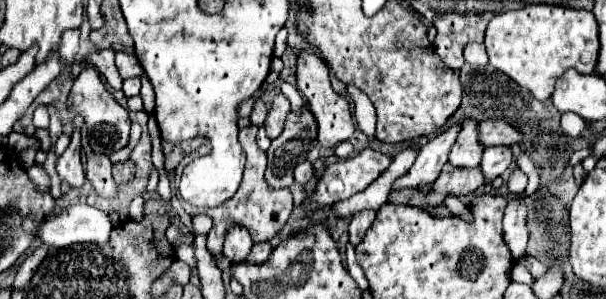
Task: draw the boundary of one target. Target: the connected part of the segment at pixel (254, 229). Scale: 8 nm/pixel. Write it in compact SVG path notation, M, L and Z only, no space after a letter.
M249 125L245 129L239 131L239 143L247 155L247 163L245 163L245 173L243 173L243 181L237 189L237 193L225 201L221 207L209 209L209 217L213 219L213 229L207 235L207 251L211 255L221 255L223 253L223 243L225 237L229 233L231 227L243 225L253 241L267 241L273 239L273 235L277 235L281 231L281 227L287 223L291 211L293 211L293 199L291 199L291 191L289 189L267 189L265 179L263 179L263 171L267 165L267 153L259 149L257 145L257 127Z

